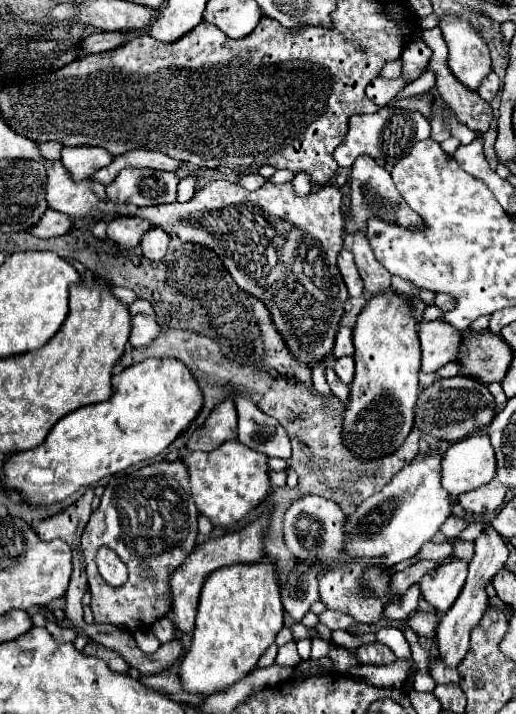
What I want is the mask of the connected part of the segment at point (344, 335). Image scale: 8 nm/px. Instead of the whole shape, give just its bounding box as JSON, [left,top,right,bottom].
[332,327,354,357]

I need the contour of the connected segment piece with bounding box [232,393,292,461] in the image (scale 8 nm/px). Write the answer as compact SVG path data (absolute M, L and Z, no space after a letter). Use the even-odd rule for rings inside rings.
M234 393L232 401L238 411L238 441L266 457L290 459L290 439L284 427L270 415L262 413L248 397Z

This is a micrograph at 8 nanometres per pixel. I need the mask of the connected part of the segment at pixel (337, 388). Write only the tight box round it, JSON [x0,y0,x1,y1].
[326,367,350,401]

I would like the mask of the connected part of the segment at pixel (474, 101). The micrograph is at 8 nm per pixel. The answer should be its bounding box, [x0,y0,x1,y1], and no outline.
[422,27,492,133]

